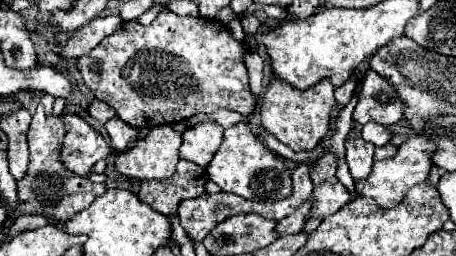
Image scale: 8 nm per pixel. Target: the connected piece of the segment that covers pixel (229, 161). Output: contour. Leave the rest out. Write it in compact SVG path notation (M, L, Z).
M235 124L227 128L215 156L217 158L213 158L213 162L207 166L207 174L223 192L233 192L253 202L281 200L283 196L291 194L291 168L277 154L265 148L257 136L249 134L247 124Z

